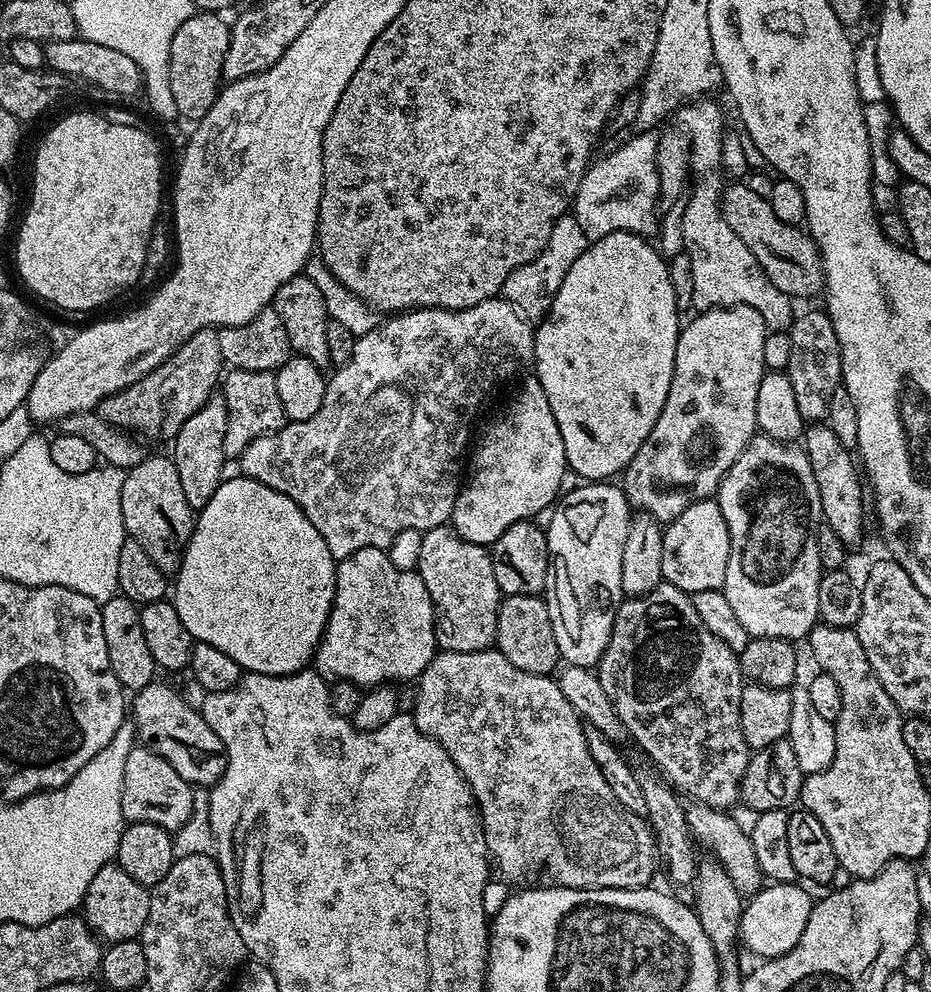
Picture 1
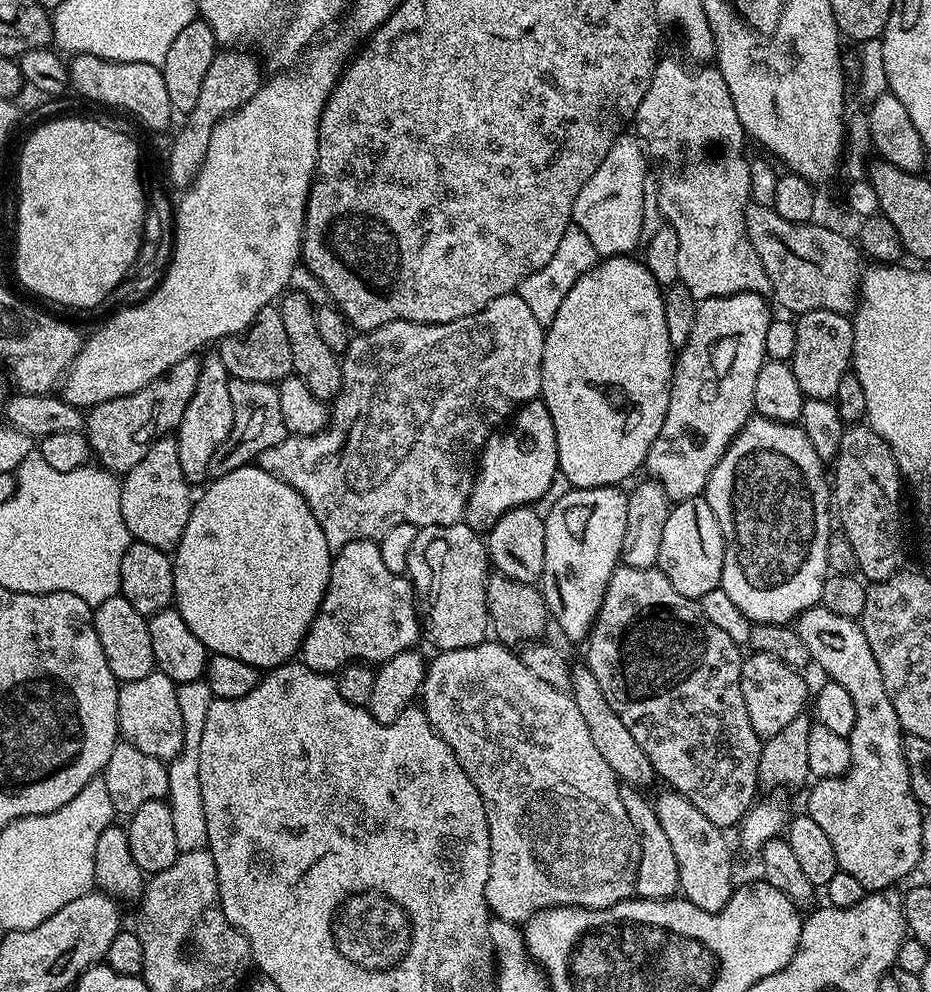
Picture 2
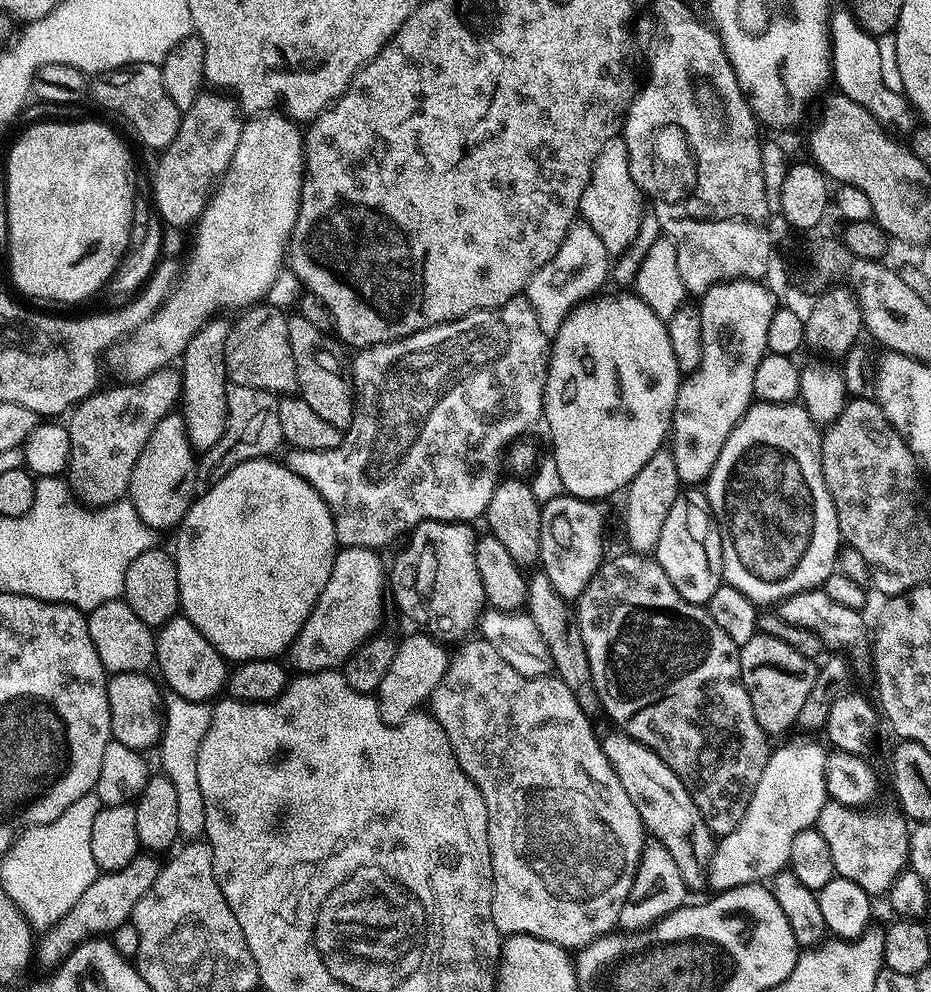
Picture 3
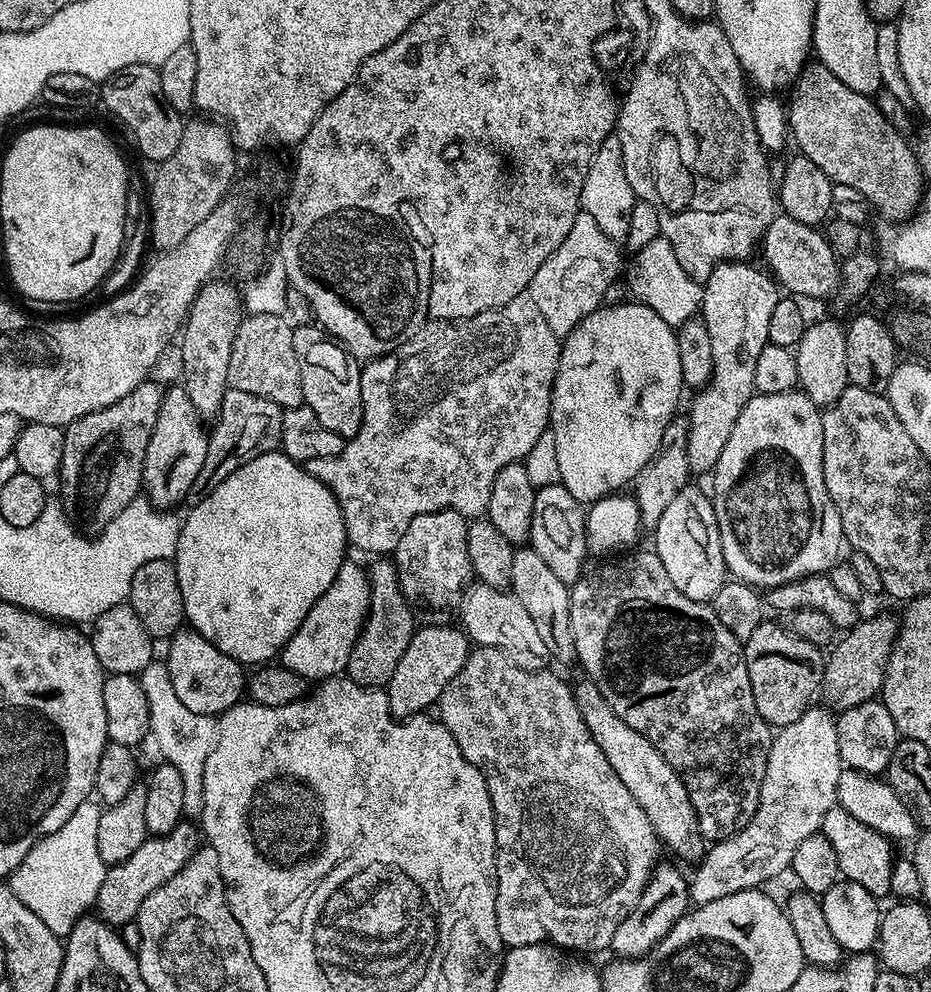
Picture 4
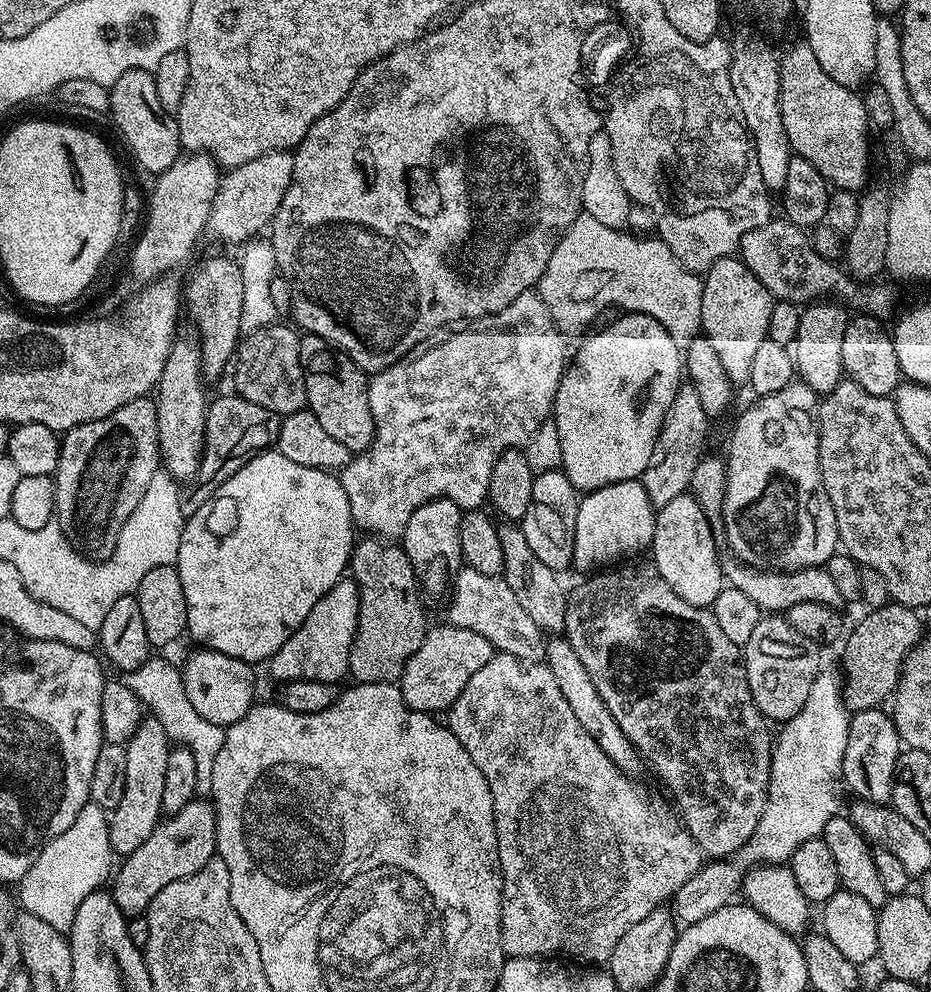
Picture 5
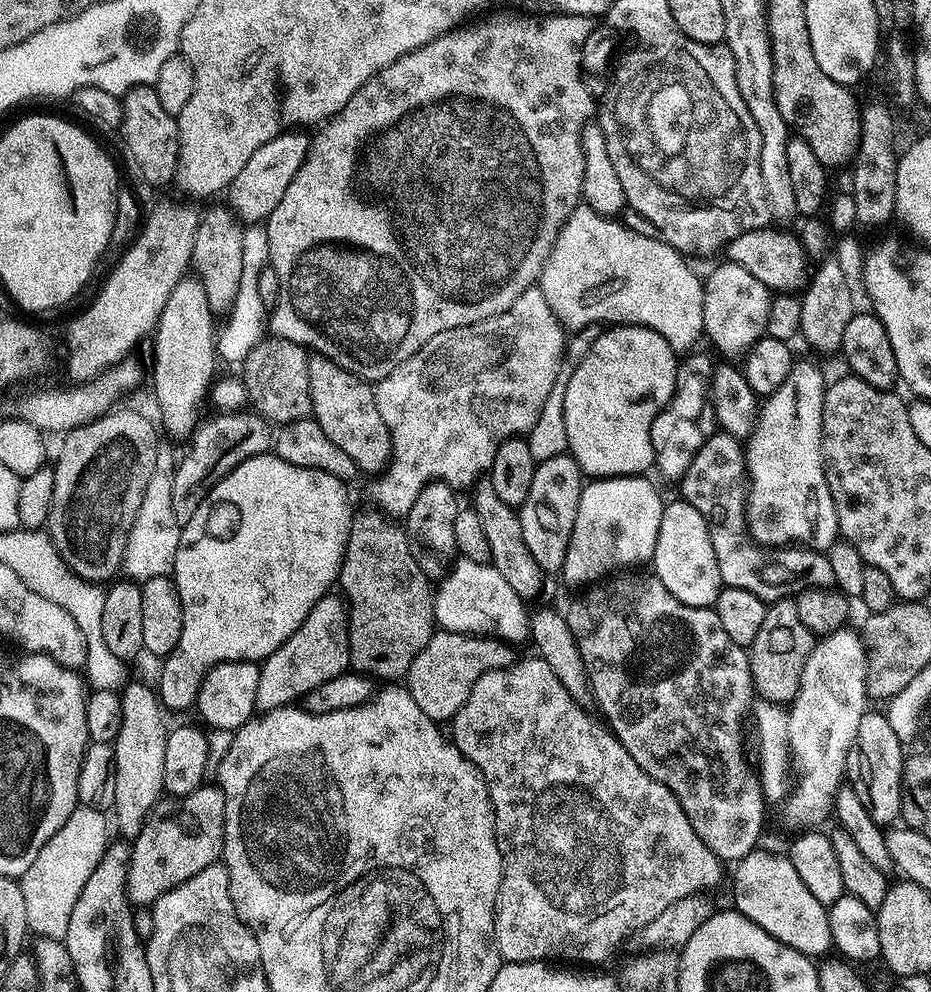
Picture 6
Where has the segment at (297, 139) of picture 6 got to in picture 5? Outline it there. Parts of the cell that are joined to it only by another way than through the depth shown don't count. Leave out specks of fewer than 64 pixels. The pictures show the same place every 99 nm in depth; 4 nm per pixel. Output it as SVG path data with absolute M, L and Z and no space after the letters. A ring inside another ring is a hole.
M288 150L262 154L262 158L254 158L242 166L225 171L218 186L218 194L214 194L207 235L212 235L216 240L229 240L237 246L259 237L263 233L260 231L263 228L265 231L271 225L278 206L282 206L282 198L293 174L294 155Z

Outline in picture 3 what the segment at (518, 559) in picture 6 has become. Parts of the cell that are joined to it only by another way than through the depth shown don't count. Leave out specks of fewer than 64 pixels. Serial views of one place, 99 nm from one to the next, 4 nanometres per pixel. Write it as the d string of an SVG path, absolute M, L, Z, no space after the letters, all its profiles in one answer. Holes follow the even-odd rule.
M537 571L536 577L528 580L528 603L526 614L538 626L542 638L546 642L546 650L550 650L552 667L555 675L560 677L566 686L570 686L570 694L582 706L582 710L589 717L595 717L595 712L601 711L600 699L590 674L590 658L586 658L586 646L582 642L582 630L576 620L573 605L552 589L550 578L543 571Z

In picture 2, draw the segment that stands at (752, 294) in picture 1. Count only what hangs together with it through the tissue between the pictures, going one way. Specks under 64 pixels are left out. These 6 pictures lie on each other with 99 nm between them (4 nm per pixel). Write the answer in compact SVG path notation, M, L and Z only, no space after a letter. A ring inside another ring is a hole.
M664 59L657 63L654 78L650 82L650 90L646 90L646 98L642 98L634 121L635 135L646 145L647 155L653 161L665 160L664 169L660 172L660 200L658 199L658 207L661 217L677 232L679 283L684 284L686 290L690 290L690 294L694 294L694 298L698 302L718 298L719 296L742 294L743 292L756 292L759 296L767 297L772 291L772 283L762 266L762 258L758 258L758 254L754 254L754 246L746 234L746 226L744 225L744 209L748 207L752 195L751 176L748 169L749 161L740 157L744 152L746 133L742 122L738 122L738 110L734 110L734 98L730 98L730 89L726 87L726 78L722 78L719 68L684 64L679 64L676 60Z

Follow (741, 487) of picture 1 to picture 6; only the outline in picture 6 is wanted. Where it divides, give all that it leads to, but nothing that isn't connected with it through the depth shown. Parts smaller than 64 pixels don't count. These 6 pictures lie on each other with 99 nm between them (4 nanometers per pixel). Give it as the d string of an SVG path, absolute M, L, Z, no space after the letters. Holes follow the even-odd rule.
M797 359L792 365L790 374L782 386L774 395L767 397L763 401L762 409L758 414L756 428L753 429L752 435L746 441L746 459L748 461L748 477L750 479L749 489L749 506L747 508L748 527L750 529L751 539L765 546L788 546L793 542L799 542L801 545L817 550L826 550L838 539L838 529L836 526L836 511L834 510L834 498L830 498L830 490L826 482L824 473L824 453L820 451L820 439L822 438L822 406L824 405L824 390L826 379L820 373L820 368L816 364L811 364L808 360Z

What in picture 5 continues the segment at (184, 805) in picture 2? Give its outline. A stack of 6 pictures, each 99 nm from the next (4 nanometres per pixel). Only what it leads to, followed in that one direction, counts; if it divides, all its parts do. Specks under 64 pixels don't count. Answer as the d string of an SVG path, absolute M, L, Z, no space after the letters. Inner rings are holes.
M150 656L142 667L127 673L126 682L136 692L143 705L150 705L149 711L162 723L166 730L169 741L192 749L195 756L196 772L199 774L197 789L199 791L211 791L214 758L221 750L222 742L225 741L225 729L223 725L207 722L190 705L186 696L183 673L164 658Z

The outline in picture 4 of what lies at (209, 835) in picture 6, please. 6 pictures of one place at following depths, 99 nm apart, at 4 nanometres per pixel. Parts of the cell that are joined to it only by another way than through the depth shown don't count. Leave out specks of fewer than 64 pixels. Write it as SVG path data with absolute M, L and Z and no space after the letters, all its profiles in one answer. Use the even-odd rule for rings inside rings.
M192 822L177 824L174 831L166 836L152 836L144 840L142 846L138 846L138 850L134 850L134 854L126 858L126 862L111 865L105 871L104 881L98 890L94 905L95 911L100 911L97 912L99 919L113 926L133 923L142 902L146 902L146 898L150 898L150 894L154 894L158 886L170 882L170 878L174 878L174 874L178 874L178 870L186 866L186 862L201 844L201 833Z

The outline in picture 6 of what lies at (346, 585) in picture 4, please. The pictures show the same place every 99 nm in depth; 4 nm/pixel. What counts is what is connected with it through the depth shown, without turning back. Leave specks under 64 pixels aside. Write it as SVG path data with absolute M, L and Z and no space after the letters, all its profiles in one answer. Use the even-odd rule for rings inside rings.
M329 594L319 600L306 614L306 622L260 664L256 712L263 714L275 708L286 708L303 701L306 693L349 671L348 610L339 595Z

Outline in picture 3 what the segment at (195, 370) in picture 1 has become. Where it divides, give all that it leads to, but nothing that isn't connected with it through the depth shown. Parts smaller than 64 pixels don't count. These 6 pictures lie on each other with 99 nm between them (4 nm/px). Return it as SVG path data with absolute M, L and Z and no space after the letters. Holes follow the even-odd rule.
M169 366L139 382L121 385L105 392L97 390L80 401L71 413L72 424L67 425L72 453L66 476L79 499L90 506L115 504L127 493L134 462L138 462L150 430L154 430L162 418L173 415L175 408L172 407L181 403L184 378L179 367Z

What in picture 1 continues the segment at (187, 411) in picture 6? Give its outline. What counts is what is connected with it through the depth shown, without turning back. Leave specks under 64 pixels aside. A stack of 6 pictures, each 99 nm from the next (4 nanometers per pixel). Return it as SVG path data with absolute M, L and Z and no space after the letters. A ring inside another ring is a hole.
M145 455L142 462L125 471L122 482L122 522L127 539L138 542L138 546L150 554L150 562L154 562L158 570L165 574L180 571L180 560L190 542L194 509L190 502L186 502L186 494L182 491L182 482L171 455Z

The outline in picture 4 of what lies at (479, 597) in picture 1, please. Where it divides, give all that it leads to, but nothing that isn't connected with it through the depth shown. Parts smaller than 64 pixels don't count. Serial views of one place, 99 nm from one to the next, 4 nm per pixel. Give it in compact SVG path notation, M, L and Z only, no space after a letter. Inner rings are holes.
M458 511L427 512L414 518L406 534L402 534L394 553L396 577L413 609L448 612L461 607L468 579L471 581L474 576L468 553L468 526L469 521Z

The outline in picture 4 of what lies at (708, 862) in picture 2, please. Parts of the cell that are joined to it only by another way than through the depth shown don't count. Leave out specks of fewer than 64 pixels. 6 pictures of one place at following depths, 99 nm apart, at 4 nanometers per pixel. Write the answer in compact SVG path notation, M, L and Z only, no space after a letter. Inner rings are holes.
M583 683L574 688L576 705L582 714L582 722L586 722L594 742L598 742L598 750L606 754L606 762L614 766L614 774L622 778L622 786L634 794L634 802L638 802L646 818L650 818L650 826L654 826L656 839L661 845L667 851L669 848L674 855L689 860L689 865L699 864L704 859L706 841L698 826L698 814L690 802L686 786L680 781L680 775L670 767L666 758L662 758L662 754L658 754L656 747L646 737L626 726L626 722L614 714L610 702L602 698L596 684Z

